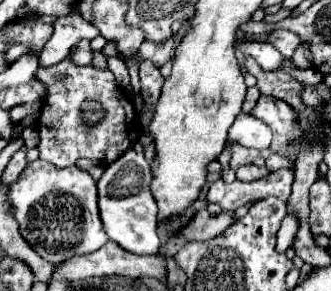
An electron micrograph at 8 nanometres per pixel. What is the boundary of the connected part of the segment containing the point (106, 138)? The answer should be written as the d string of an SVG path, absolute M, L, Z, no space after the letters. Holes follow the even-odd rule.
M69 58L59 62L57 66L51 66L47 70L39 68L37 78L47 86L47 98L41 108L39 116L39 152L41 160L53 162L57 168L73 166L79 158L89 158L93 162L115 162L121 154L127 152L131 142L137 142L139 138L139 118L133 110L131 102L125 100L127 94L121 86L117 86L115 76L109 70L97 70L93 66L75 66ZM95 100L103 106L105 116L97 124L85 124L81 118L81 102ZM63 102L69 102L63 106ZM133 116L133 118L127 118Z

